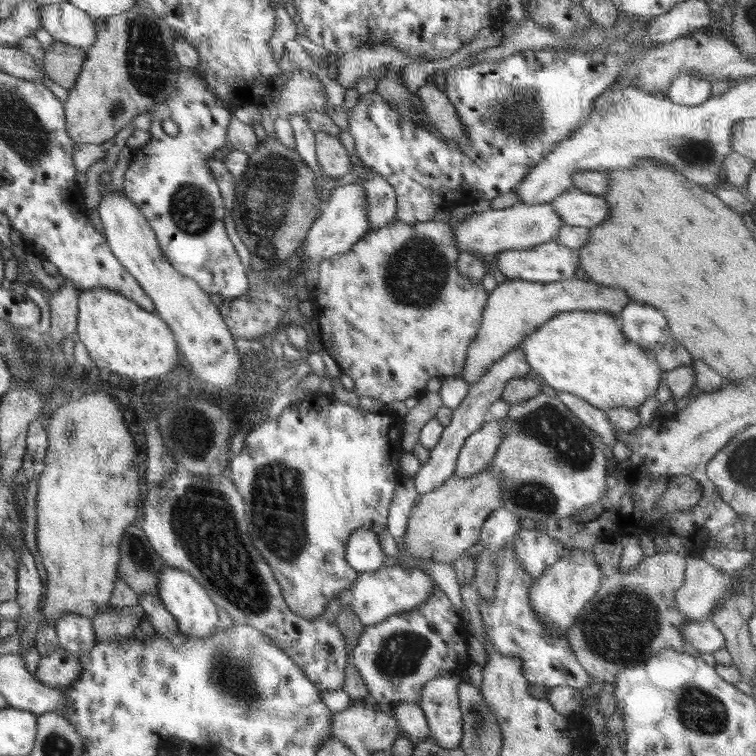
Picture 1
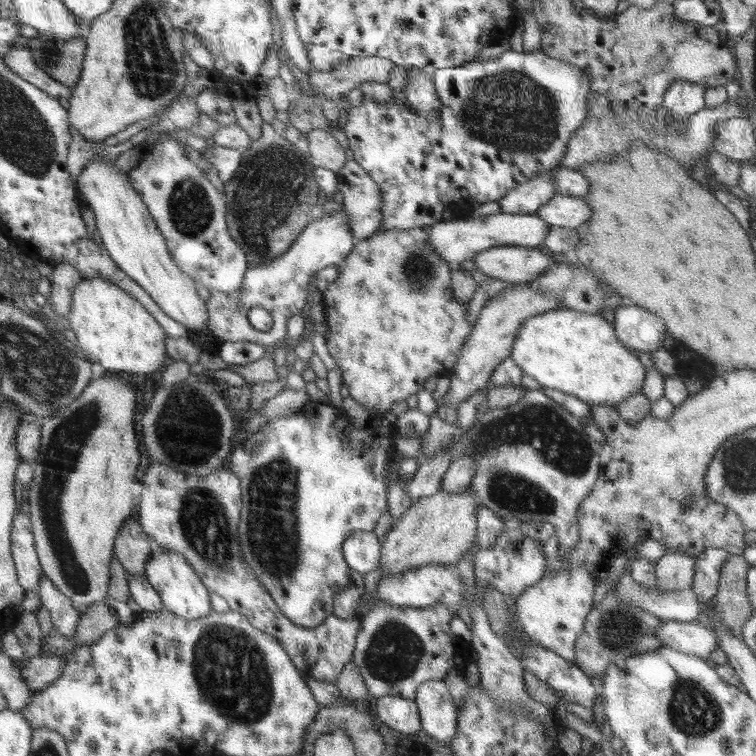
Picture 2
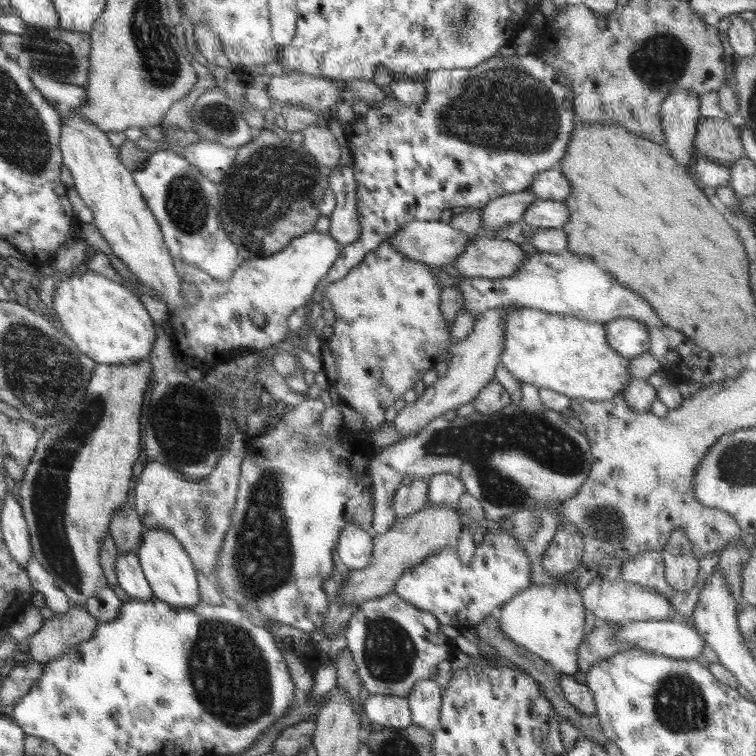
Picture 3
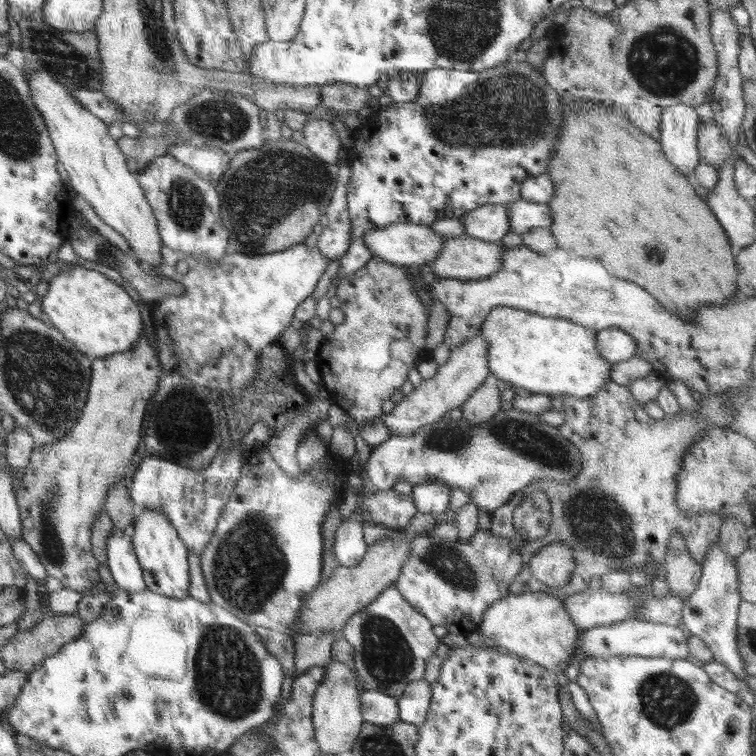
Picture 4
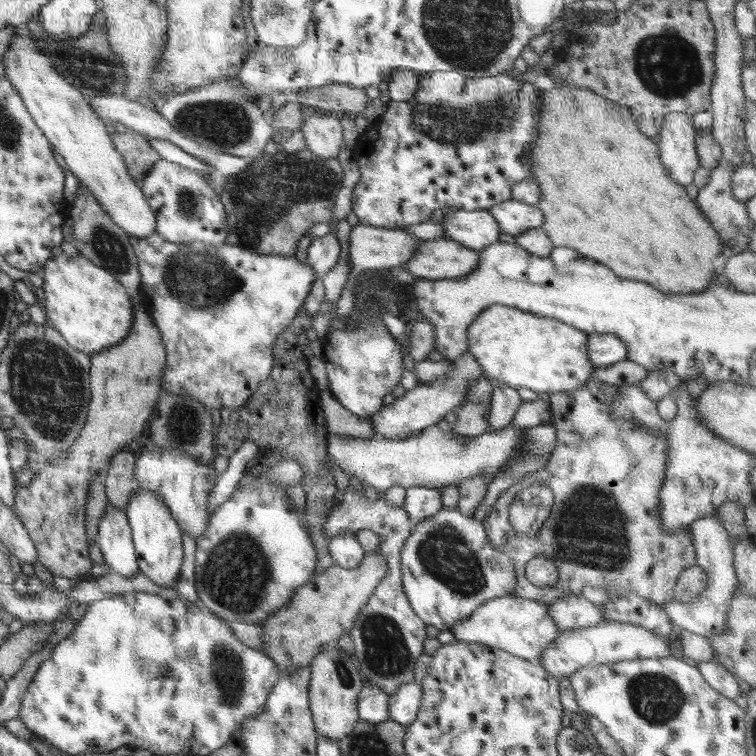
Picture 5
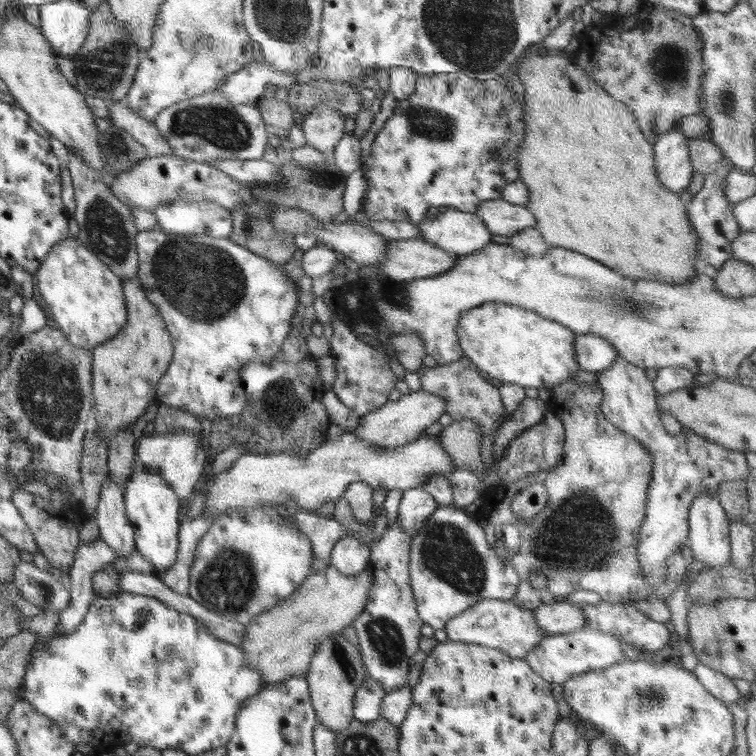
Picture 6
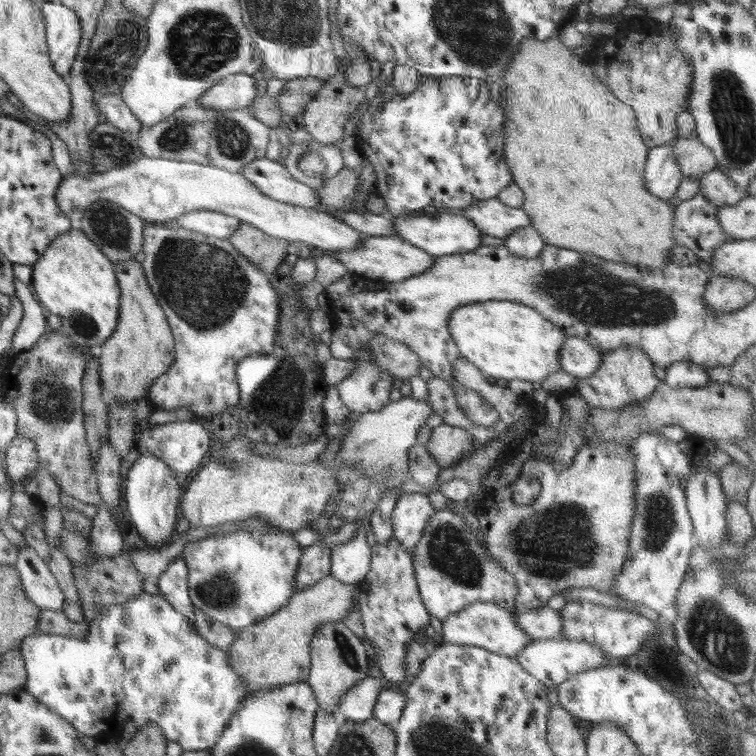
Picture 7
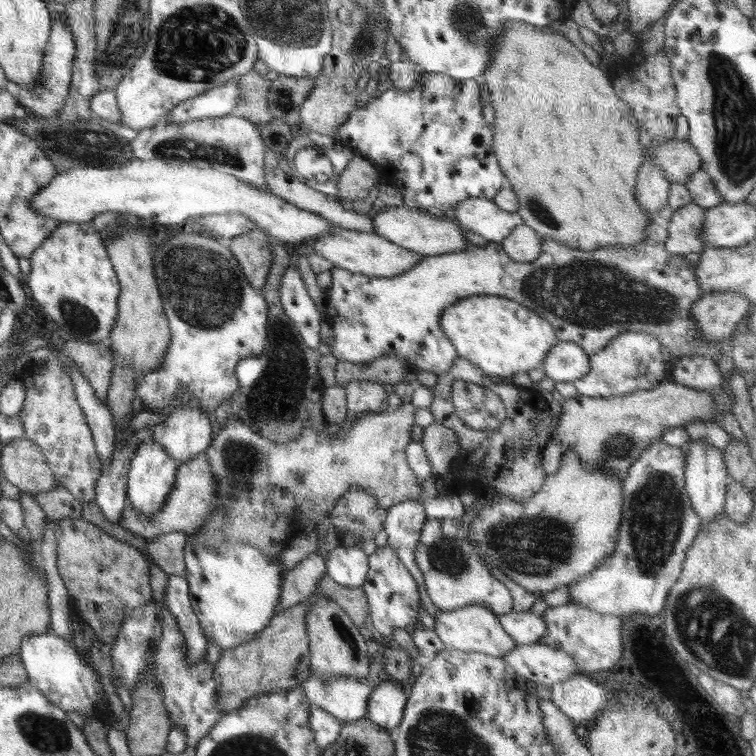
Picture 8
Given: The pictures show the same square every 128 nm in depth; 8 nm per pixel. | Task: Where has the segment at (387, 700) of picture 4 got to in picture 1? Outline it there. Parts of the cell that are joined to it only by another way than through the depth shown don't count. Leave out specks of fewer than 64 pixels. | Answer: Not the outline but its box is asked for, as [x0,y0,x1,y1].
[389,702,430,744]

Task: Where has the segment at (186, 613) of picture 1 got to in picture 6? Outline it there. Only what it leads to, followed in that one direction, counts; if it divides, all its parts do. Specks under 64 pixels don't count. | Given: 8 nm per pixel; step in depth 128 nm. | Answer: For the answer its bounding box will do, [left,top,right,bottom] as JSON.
[123,470,182,574]

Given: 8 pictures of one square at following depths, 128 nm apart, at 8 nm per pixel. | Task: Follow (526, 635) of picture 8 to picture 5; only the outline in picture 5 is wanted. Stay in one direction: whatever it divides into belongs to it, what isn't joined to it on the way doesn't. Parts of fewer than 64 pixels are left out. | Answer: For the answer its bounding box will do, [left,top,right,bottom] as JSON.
[547,595,605,631]

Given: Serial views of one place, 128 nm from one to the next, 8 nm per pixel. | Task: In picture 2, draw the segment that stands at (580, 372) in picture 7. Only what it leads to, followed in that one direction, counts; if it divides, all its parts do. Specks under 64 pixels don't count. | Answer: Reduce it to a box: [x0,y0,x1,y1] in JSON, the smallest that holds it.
[613,305,667,352]

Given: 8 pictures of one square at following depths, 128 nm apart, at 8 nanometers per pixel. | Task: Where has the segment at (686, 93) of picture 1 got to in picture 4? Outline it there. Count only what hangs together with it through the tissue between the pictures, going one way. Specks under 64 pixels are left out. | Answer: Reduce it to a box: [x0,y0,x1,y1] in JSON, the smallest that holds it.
[660,102,700,178]

